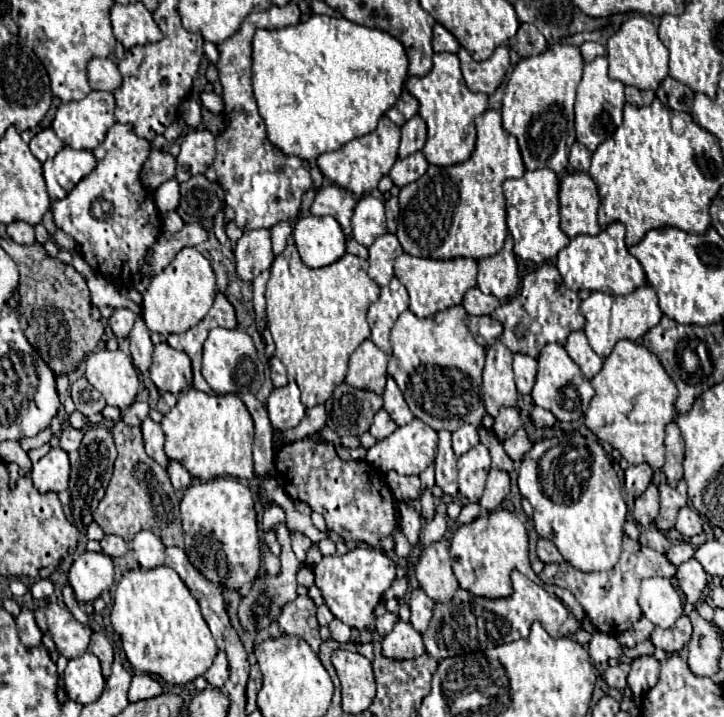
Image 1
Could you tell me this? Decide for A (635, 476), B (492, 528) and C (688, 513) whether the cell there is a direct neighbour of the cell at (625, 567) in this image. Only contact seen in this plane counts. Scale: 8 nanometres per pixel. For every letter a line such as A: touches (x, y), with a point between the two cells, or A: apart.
A: apart
B: touches (565, 589)
C: apart

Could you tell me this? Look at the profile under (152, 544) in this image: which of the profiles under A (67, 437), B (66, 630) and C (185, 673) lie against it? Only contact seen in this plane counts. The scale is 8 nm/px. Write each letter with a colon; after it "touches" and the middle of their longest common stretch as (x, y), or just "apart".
A: apart
B: apart
C: touches (151, 567)

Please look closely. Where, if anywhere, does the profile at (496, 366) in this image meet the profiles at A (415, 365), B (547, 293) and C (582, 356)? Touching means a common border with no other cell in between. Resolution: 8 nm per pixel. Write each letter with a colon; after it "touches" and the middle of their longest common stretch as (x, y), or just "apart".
A: touches (482, 381)
B: touches (506, 345)
C: apart

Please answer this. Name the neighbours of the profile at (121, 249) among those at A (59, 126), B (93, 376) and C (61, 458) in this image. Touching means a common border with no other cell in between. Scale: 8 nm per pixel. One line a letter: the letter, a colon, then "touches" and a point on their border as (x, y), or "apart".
A: touches (105, 136)
B: apart
C: apart

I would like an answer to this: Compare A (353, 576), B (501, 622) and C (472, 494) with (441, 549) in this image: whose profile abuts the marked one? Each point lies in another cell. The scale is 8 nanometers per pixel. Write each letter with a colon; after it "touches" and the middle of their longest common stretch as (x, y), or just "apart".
A: apart
B: touches (450, 599)
C: apart

